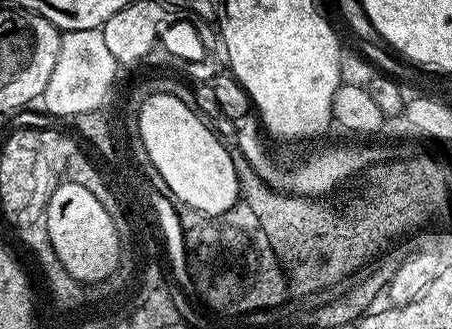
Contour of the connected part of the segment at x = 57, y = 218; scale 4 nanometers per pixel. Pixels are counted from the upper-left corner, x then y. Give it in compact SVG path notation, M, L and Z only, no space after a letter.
M69 182L59 184L48 202L48 238L52 238L52 246L68 274L85 285L97 285L102 281L109 281L118 268L117 260L123 255L123 245L118 243L118 236L112 218L108 216L104 207L96 200L91 191L82 186Z

